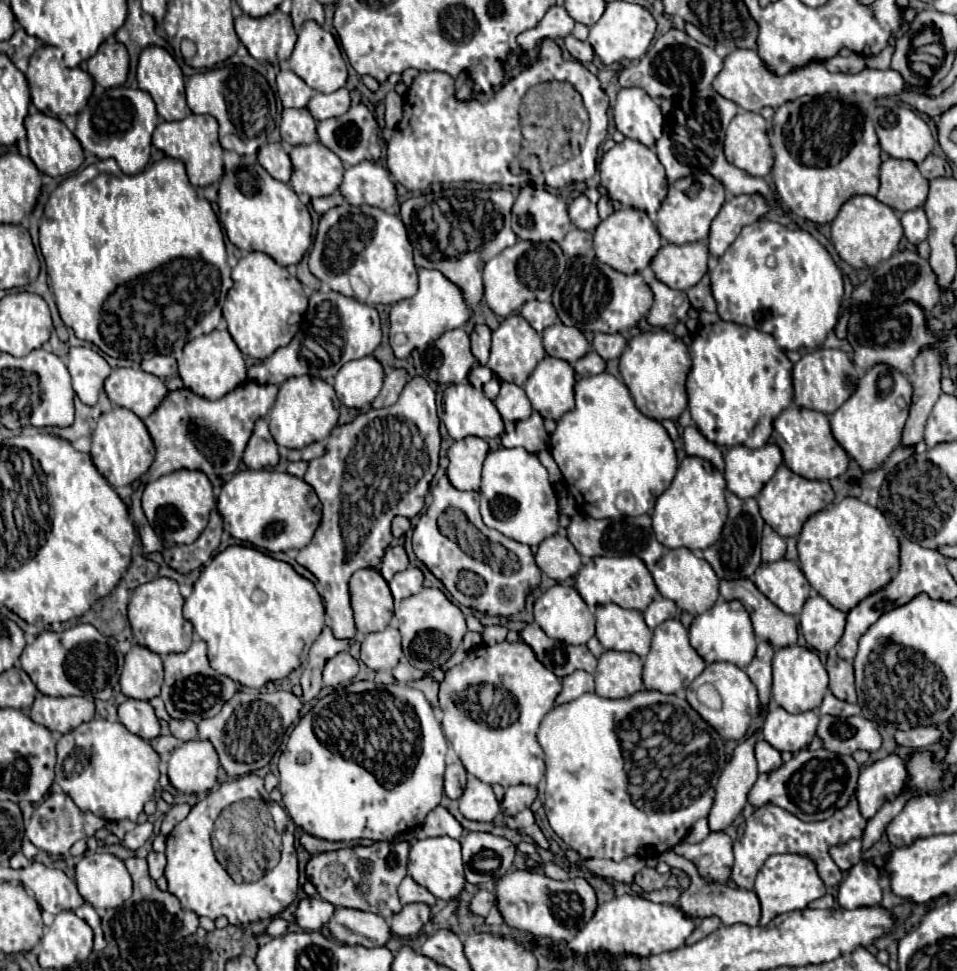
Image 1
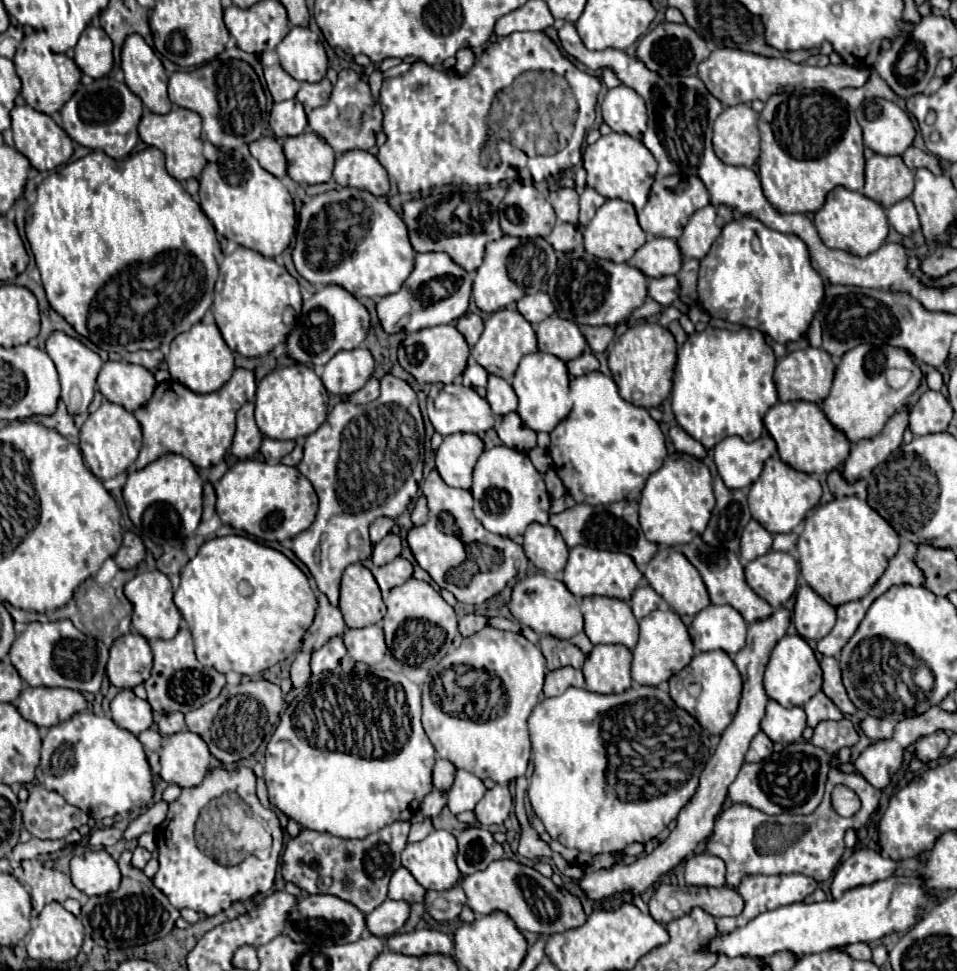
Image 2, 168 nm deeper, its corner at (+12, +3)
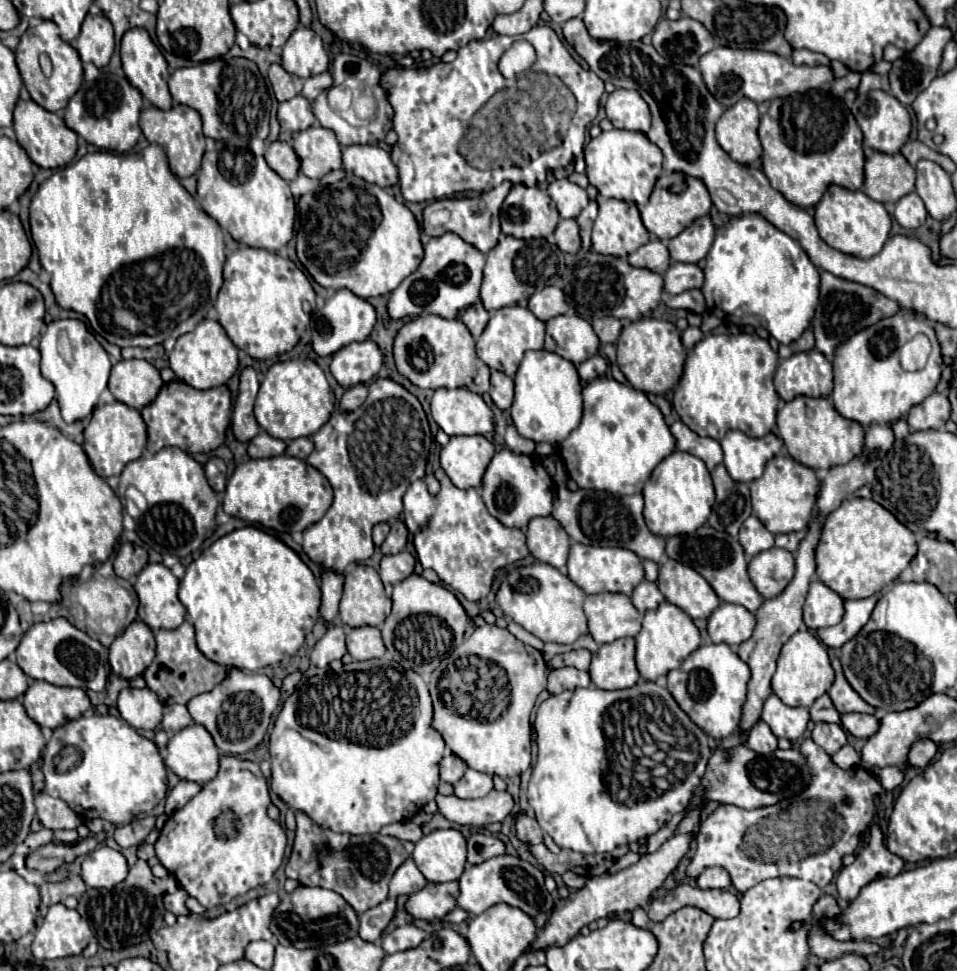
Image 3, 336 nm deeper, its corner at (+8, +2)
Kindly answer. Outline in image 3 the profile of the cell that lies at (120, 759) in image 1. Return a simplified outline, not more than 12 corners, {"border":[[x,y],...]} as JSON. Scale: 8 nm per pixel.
{"border":[[110,714],[56,728],[46,792],[128,824],[168,792],[156,742]]}

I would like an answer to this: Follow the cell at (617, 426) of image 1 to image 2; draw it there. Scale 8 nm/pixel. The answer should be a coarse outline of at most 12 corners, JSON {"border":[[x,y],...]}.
{"border":[[612,377],[570,381],[550,457],[576,503],[638,501],[666,457]]}

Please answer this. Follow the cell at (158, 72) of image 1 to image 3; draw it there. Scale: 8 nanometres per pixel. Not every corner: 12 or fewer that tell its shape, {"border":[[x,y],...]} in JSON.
{"border":[[144,28],[120,42],[122,68],[160,110],[172,106],[168,64]]}

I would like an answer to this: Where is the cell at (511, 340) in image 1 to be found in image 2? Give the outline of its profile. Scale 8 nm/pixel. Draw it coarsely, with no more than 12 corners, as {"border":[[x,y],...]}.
{"border":[[510,309],[484,321],[472,357],[512,379],[520,359],[538,351],[532,325]]}

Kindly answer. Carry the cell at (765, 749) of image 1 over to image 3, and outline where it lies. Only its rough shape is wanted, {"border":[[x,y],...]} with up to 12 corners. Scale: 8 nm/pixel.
{"border":[[762,720],[750,730],[746,746],[768,754],[778,748],[776,736]]}

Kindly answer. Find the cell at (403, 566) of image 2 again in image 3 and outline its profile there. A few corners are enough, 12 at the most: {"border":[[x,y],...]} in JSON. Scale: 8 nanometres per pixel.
{"border":[[408,550],[384,556],[380,578],[390,594],[392,586],[414,572]]}

